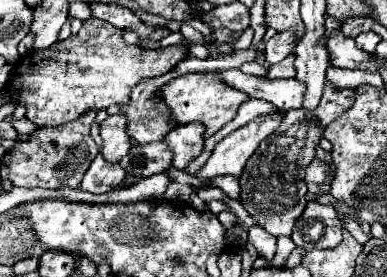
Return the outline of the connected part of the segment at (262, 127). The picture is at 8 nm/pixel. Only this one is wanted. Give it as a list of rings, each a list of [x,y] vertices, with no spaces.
[[[273,112],[267,116],[261,116],[257,120],[251,120],[249,124],[237,128],[229,136],[225,136],[213,150],[213,156],[209,162],[197,172],[197,178],[203,182],[209,182],[213,176],[239,176],[247,158],[257,150],[261,140],[273,134],[273,130],[279,128],[281,120],[285,118],[285,112]]]

